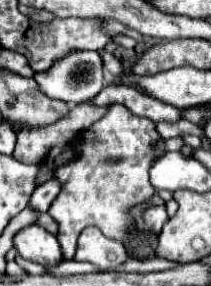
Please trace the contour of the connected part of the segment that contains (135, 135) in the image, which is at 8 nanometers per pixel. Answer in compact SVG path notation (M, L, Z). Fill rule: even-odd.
M113 104L109 112L89 128L89 136L99 142L75 140L73 150L77 158L71 164L55 170L55 176L63 182L63 190L55 198L55 204L51 204L49 214L59 222L57 240L63 258L74 258L78 236L85 226L99 226L107 238L119 240L125 246L127 256L133 258L135 254L129 246L131 232L139 226L145 234L155 236L169 219L164 204L145 208L139 222L129 214L131 208L149 201L155 193L149 181L149 166L163 152L161 138L151 120L135 116L123 104ZM109 158L117 158L119 162L107 164Z

